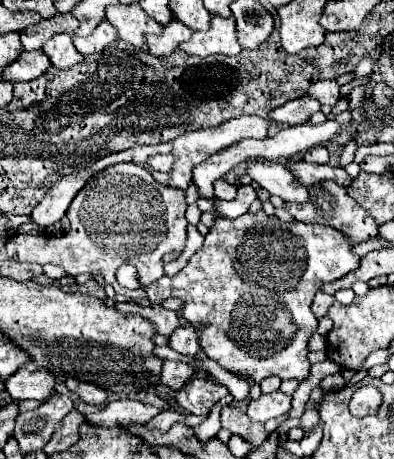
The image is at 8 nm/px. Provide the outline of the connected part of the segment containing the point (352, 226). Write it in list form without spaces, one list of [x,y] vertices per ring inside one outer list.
[[[320,182],[320,186],[310,186],[308,188],[308,202],[304,202],[304,206],[296,206],[296,204],[290,204],[290,202],[284,202],[284,208],[290,212],[290,216],[294,220],[318,222],[318,224],[332,226],[332,228],[340,230],[354,244],[370,240],[370,238],[374,238],[378,234],[376,222],[366,214],[366,210],[360,204],[356,204],[348,196],[346,186],[340,186],[338,182]]]

